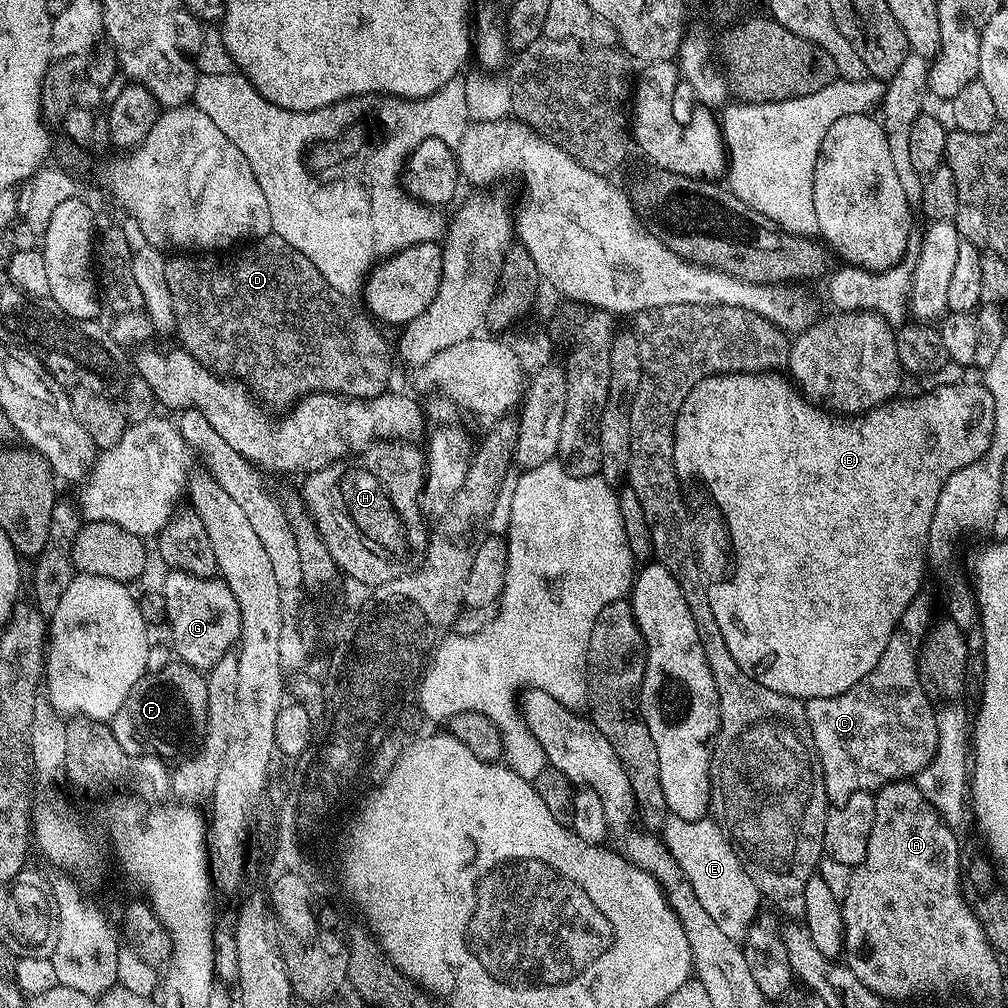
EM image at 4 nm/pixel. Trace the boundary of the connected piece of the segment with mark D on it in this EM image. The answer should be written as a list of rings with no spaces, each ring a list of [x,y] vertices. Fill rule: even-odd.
[[[273,234],[231,254],[173,256],[176,256],[173,260],[172,257],[165,259],[164,265],[166,286],[170,286],[176,315],[175,335],[184,343],[181,344],[183,351],[191,354],[204,368],[217,374],[231,374],[247,382],[253,393],[264,395],[279,410],[287,409],[311,392],[369,400],[389,391],[392,356],[388,353],[387,342],[370,321],[363,320],[352,309],[353,301],[330,286],[314,262],[310,262],[306,254],[294,250],[290,242]]]

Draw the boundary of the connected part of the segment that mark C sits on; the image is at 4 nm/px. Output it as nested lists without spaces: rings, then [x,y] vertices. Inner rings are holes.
[[[924,598],[913,600],[912,605],[902,614],[894,634],[890,634],[890,642],[886,642],[882,658],[878,658],[878,664],[864,678],[842,694],[807,701],[812,745],[816,748],[829,801],[845,800],[855,792],[875,793],[893,780],[915,778],[934,758],[938,746],[938,716],[935,711],[932,713],[933,701],[922,686],[920,671],[916,665],[920,645],[924,643],[924,634],[933,620]]]

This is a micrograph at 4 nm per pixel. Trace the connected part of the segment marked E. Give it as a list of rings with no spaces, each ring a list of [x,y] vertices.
[[[671,814],[664,818],[663,842],[684,871],[688,885],[694,890],[710,918],[714,918],[722,931],[734,938],[734,942],[743,945],[757,919],[756,910],[760,906],[760,900],[762,901],[762,894],[750,878],[740,853],[715,819],[687,820]]]

